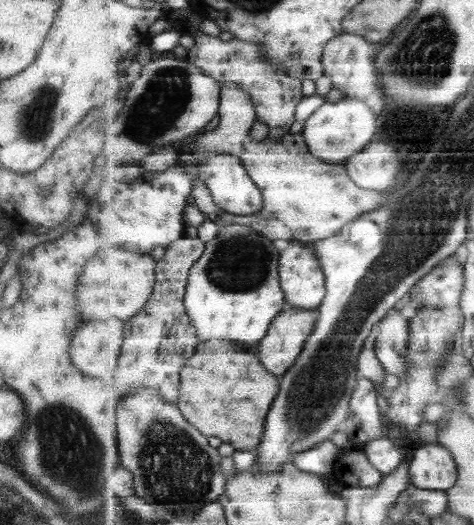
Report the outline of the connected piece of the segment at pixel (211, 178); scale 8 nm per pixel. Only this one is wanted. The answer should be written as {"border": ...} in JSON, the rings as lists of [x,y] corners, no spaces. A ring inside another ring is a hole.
{"border":[[[230,154],[208,156],[201,159],[197,169],[199,169],[199,179],[210,188],[215,201],[223,211],[240,216],[250,216],[258,214],[264,209],[265,194],[260,185],[252,179],[244,162],[238,156]]]}

